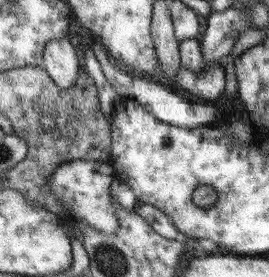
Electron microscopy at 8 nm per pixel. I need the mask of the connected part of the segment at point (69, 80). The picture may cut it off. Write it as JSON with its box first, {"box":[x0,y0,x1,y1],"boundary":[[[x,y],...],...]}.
{"box":[44,39,79,89],"boundary":[[[67,39],[50,41],[44,51],[45,67],[48,76],[61,88],[72,89],[79,73],[79,59],[75,47]]]}

